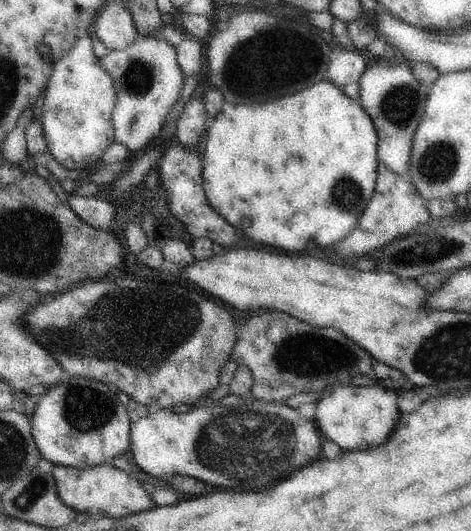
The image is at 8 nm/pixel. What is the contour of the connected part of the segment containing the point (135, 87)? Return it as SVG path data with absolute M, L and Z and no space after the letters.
M158 34L138 35L127 48L109 50L107 56L99 59L99 65L107 72L115 88L115 98L117 98L115 110L113 110L115 142L123 144L130 152L139 152L139 150L152 147L160 136L175 102L181 98L184 87L185 74L179 65L175 46L171 46Z

